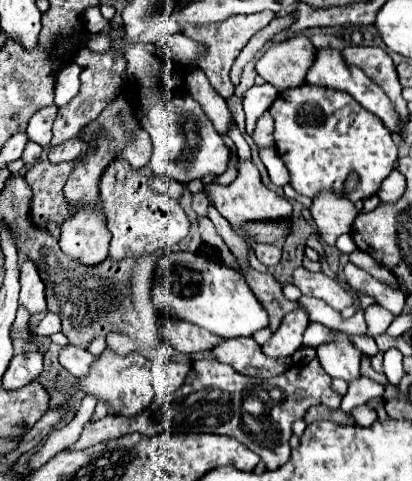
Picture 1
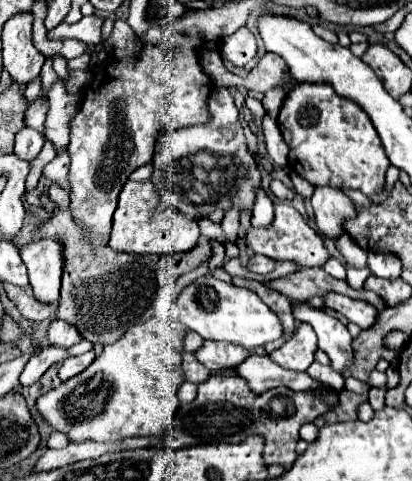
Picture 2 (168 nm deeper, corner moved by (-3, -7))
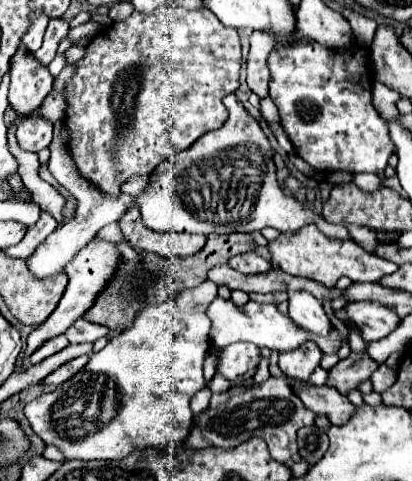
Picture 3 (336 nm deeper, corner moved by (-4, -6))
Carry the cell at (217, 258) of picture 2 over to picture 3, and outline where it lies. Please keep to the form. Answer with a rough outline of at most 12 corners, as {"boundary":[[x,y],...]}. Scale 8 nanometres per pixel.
{"boundary":[[202,282],[24,406],[66,460],[174,454],[210,350]]}

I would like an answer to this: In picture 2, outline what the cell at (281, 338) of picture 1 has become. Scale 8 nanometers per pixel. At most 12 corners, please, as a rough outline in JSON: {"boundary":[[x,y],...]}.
{"boundary":[[299,325],[269,357],[285,369],[305,371],[313,363],[313,327]]}

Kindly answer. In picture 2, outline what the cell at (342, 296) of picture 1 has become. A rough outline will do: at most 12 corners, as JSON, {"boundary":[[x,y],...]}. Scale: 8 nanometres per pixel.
{"boundary":[[327,291],[323,301],[351,323],[367,329],[377,309],[361,299]]}

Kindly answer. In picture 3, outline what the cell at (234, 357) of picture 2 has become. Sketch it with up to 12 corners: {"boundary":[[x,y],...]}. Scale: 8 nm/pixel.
{"boundary":[[256,344],[222,350],[218,370],[232,384],[250,380],[260,364]]}

